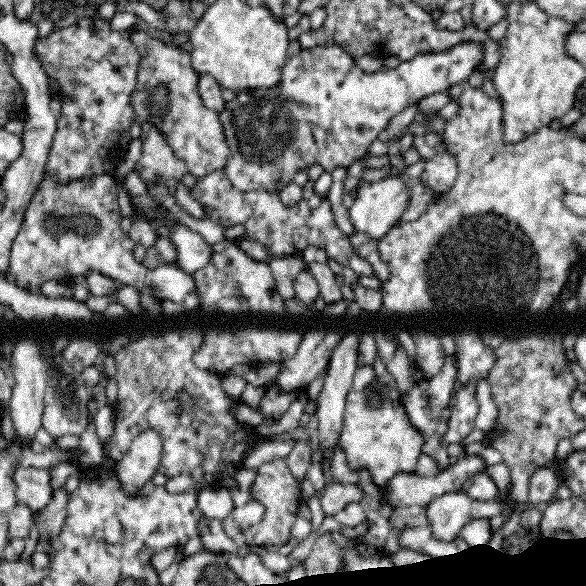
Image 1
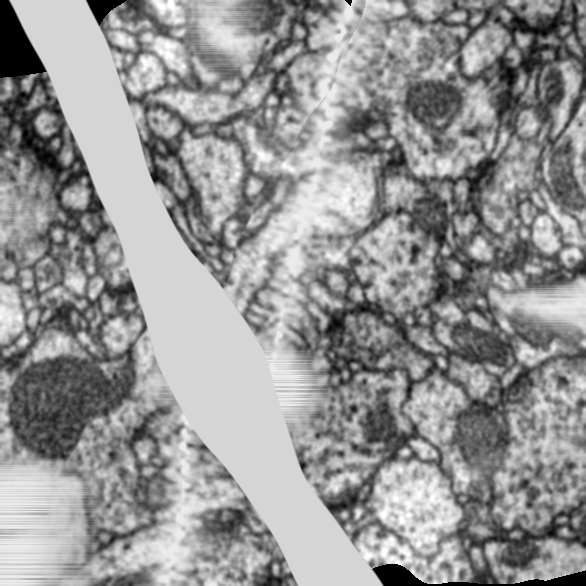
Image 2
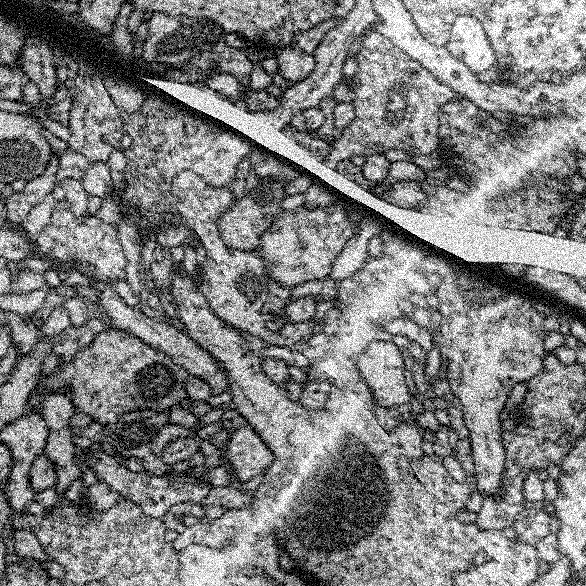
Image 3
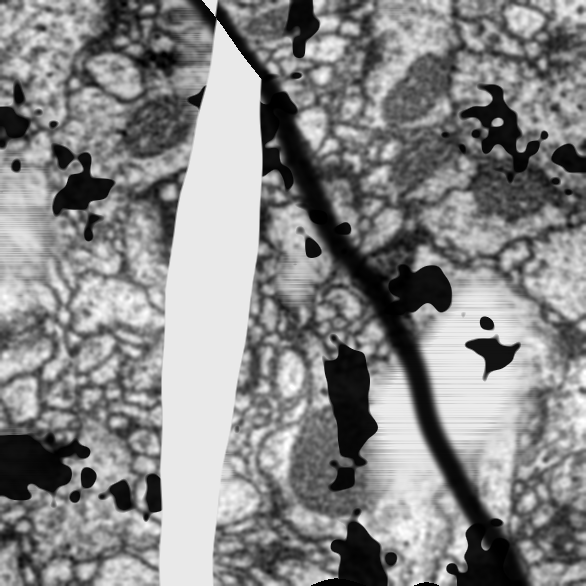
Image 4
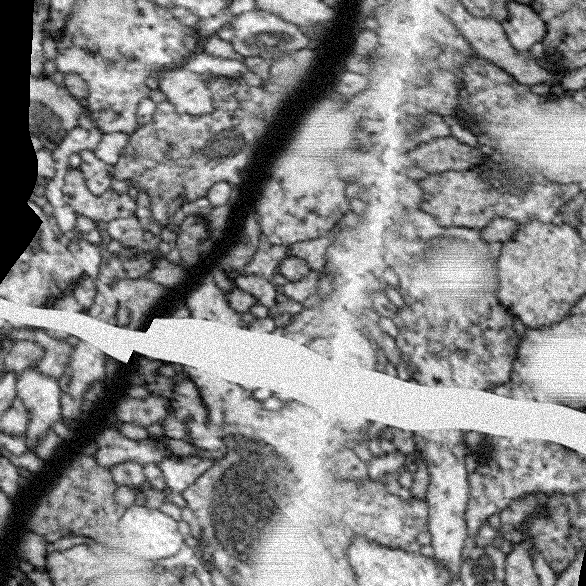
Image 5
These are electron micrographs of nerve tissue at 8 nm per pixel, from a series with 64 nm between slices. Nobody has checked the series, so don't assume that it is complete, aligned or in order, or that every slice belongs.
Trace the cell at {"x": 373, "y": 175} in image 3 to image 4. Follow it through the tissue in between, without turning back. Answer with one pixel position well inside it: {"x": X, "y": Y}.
{"x": 391, "y": 150}

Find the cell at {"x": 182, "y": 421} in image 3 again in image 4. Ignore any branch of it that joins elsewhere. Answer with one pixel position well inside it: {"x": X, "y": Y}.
{"x": 95, "y": 350}

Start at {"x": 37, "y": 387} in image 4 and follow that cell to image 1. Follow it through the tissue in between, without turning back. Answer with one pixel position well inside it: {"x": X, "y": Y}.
{"x": 447, "y": 514}

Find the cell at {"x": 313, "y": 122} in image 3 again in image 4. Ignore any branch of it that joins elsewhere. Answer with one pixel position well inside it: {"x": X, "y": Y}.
{"x": 313, "y": 123}

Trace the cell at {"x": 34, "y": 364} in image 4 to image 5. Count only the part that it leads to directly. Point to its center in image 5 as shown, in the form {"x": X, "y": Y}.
{"x": 26, "y": 352}

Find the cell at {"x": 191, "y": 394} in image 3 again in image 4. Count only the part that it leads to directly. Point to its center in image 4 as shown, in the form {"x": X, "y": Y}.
{"x": 145, "y": 234}

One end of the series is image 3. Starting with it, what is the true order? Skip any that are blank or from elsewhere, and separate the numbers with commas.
3, 1, 5, 2, 4

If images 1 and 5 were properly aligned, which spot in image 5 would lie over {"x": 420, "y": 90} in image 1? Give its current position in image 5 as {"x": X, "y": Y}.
{"x": 434, "y": 483}

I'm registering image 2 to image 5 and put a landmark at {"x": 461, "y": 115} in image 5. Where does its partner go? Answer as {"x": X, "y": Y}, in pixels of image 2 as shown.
{"x": 524, "y": 379}

